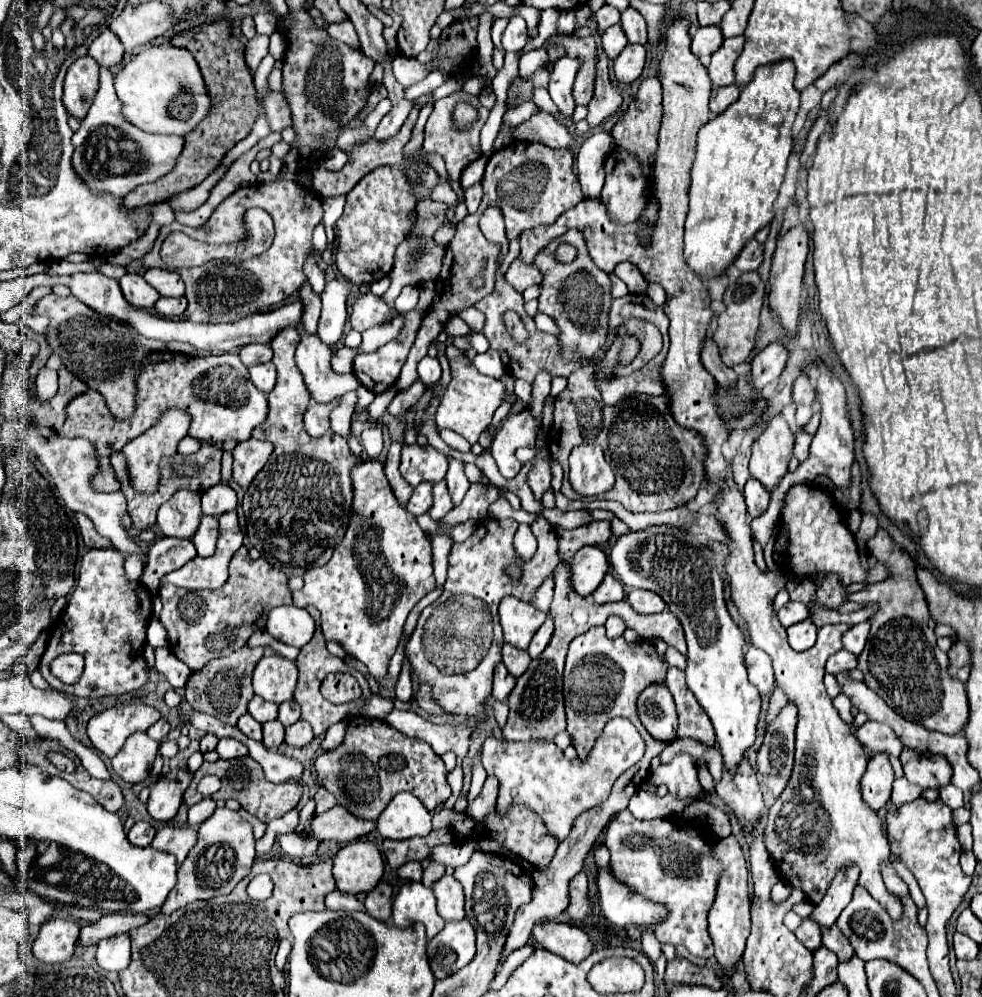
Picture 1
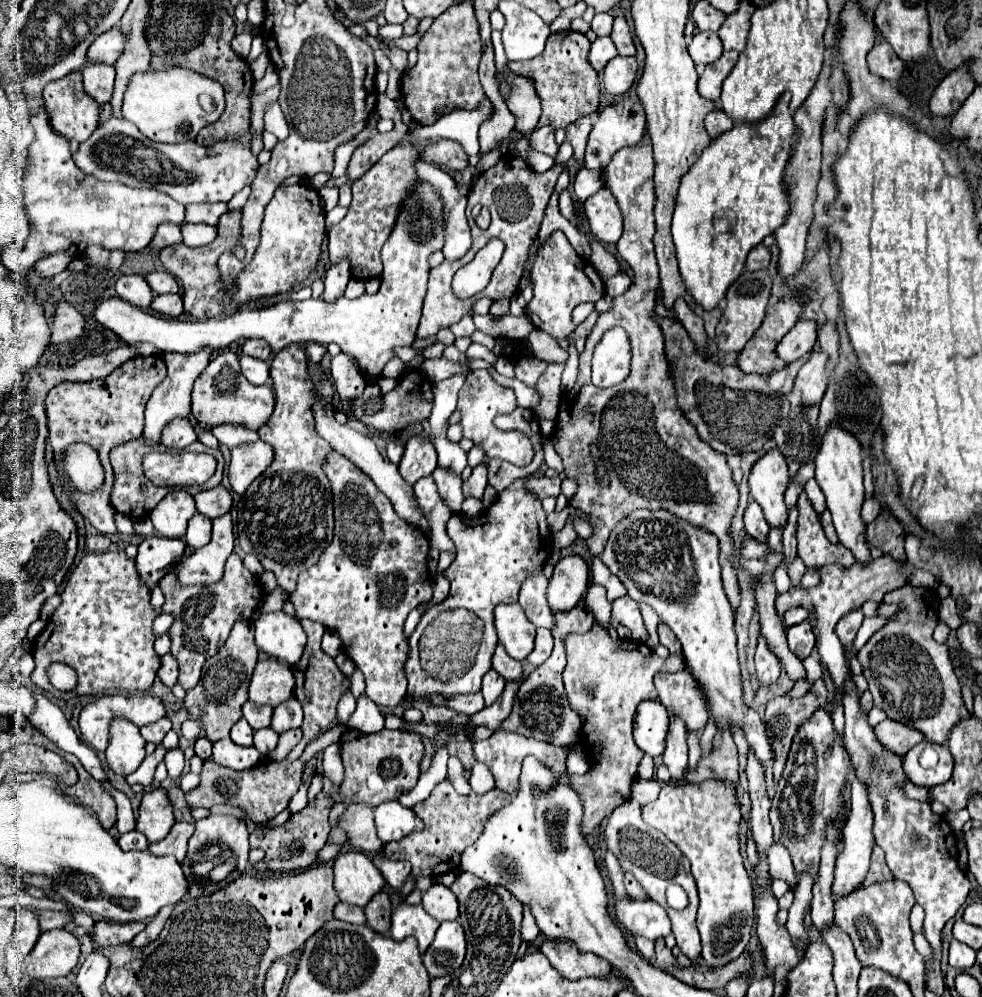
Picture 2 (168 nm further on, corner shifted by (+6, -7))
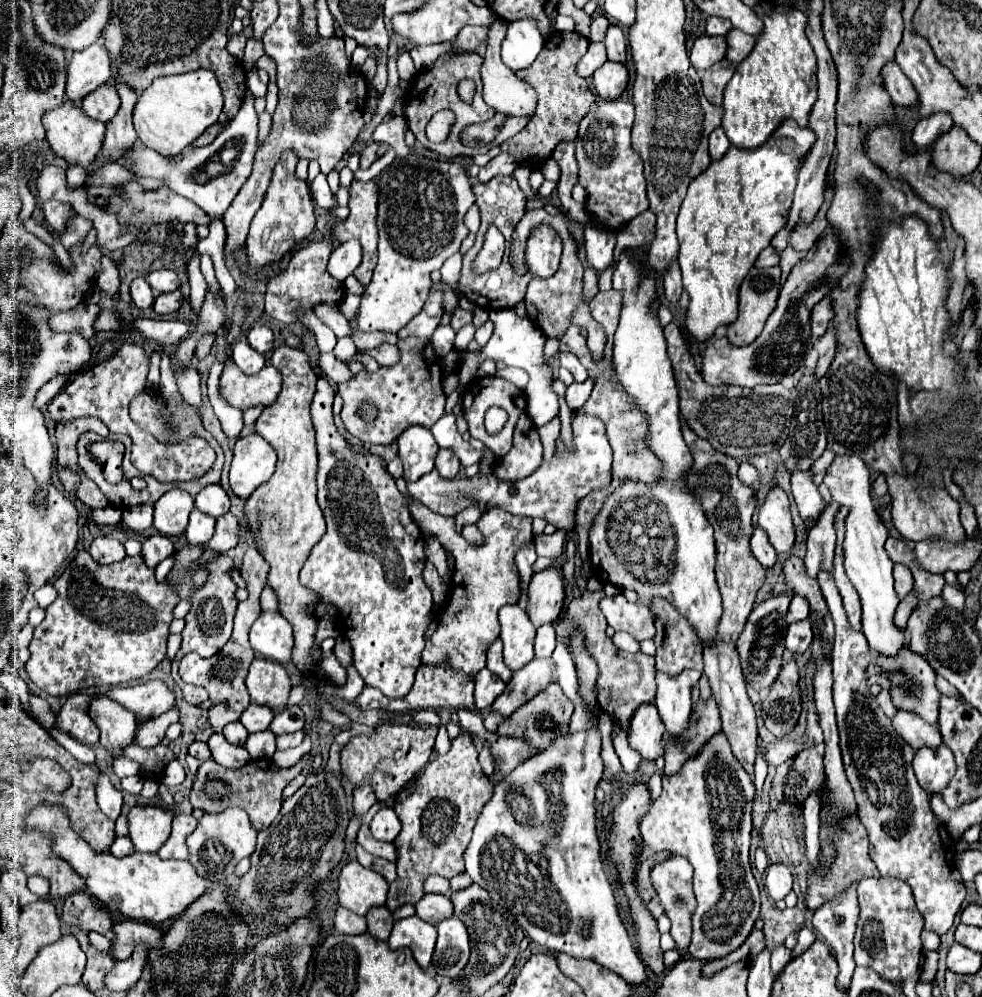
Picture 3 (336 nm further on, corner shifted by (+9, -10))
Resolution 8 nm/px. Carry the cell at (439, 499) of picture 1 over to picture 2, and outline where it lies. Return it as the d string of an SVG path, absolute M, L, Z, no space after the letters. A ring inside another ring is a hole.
M435 468L433 478L437 482L439 494L443 496L443 500L447 502L447 506L451 508L451 512L459 514L461 512L461 504L463 504L463 494L461 494L461 476L453 474L447 468Z

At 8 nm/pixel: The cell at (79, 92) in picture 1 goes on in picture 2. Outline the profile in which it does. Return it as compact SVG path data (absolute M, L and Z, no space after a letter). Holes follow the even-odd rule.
M79 70L47 84L47 88L43 90L43 98L45 98L47 116L51 120L51 128L55 128L55 132L59 132L61 136L67 136L67 140L83 142L97 128L97 124L99 124L99 104L91 96L85 94Z

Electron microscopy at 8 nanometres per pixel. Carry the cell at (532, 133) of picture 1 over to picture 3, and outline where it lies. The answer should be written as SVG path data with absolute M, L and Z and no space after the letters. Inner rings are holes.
M496 19L492 23L492 29L488 29L488 51L486 51L486 57L484 57L484 65L482 65L482 83L484 83L484 101L494 107L498 113L506 113L506 115L512 115L512 117L524 117L524 119L532 119L534 113L536 113L536 89L526 83L524 79L516 77L516 73L506 67L502 63L502 57L500 57L500 43L506 35L506 27L508 23L504 23L504 19Z

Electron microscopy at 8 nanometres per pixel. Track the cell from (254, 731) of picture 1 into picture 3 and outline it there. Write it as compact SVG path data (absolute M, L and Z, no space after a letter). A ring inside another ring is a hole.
M240 721L226 725L222 733L224 733L224 737L226 737L232 745L244 745L244 743L246 743L246 737L248 737L248 731L246 731L244 725L240 725Z

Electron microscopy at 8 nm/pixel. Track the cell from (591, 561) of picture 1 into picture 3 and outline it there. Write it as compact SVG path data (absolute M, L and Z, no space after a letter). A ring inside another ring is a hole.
M548 567L532 577L532 583L528 587L528 617L534 627L540 627L544 623L554 623L564 609L566 599L566 587L562 571L556 567Z

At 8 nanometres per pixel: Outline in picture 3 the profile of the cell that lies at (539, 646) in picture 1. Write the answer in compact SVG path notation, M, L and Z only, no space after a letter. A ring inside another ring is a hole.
M542 625L536 631L536 643L534 643L534 653L536 657L550 657L556 647L556 633L552 625Z

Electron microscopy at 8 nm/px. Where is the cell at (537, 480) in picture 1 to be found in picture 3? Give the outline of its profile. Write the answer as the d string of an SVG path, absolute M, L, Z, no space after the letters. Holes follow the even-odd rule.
M406 495L404 501L416 525L424 533L432 533L454 557L454 573L450 577L452 593L448 603L438 609L438 615L432 617L426 629L422 665L450 665L452 669L462 671L468 679L474 681L476 673L486 667L488 647L500 635L498 609L502 605L516 604L516 599L520 597L520 581L514 557L522 547L534 545L532 519L510 515L500 507L492 507L476 523L478 531L482 533L482 543L474 545L456 531L456 517L438 515L416 501L412 495Z

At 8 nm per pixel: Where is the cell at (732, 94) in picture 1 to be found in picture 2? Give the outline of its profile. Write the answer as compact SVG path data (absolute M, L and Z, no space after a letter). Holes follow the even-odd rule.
M715 110L715 112L711 112L705 118L705 128L707 128L707 132L709 132L711 138L717 138L723 132L727 132L727 130L733 128L733 120L723 110Z

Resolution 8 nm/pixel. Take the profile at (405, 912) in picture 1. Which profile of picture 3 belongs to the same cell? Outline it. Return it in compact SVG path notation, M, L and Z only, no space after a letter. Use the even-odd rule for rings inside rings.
M416 915L400 919L400 921L394 923L388 945L392 949L410 947L418 965L422 969L426 969L430 965L432 951L434 951L434 945L436 945L436 927L422 921Z

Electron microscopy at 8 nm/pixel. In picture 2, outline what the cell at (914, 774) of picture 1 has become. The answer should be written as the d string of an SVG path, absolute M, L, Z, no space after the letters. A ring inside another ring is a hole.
M925 740L905 754L903 768L913 784L933 788L951 778L953 756L947 746Z

